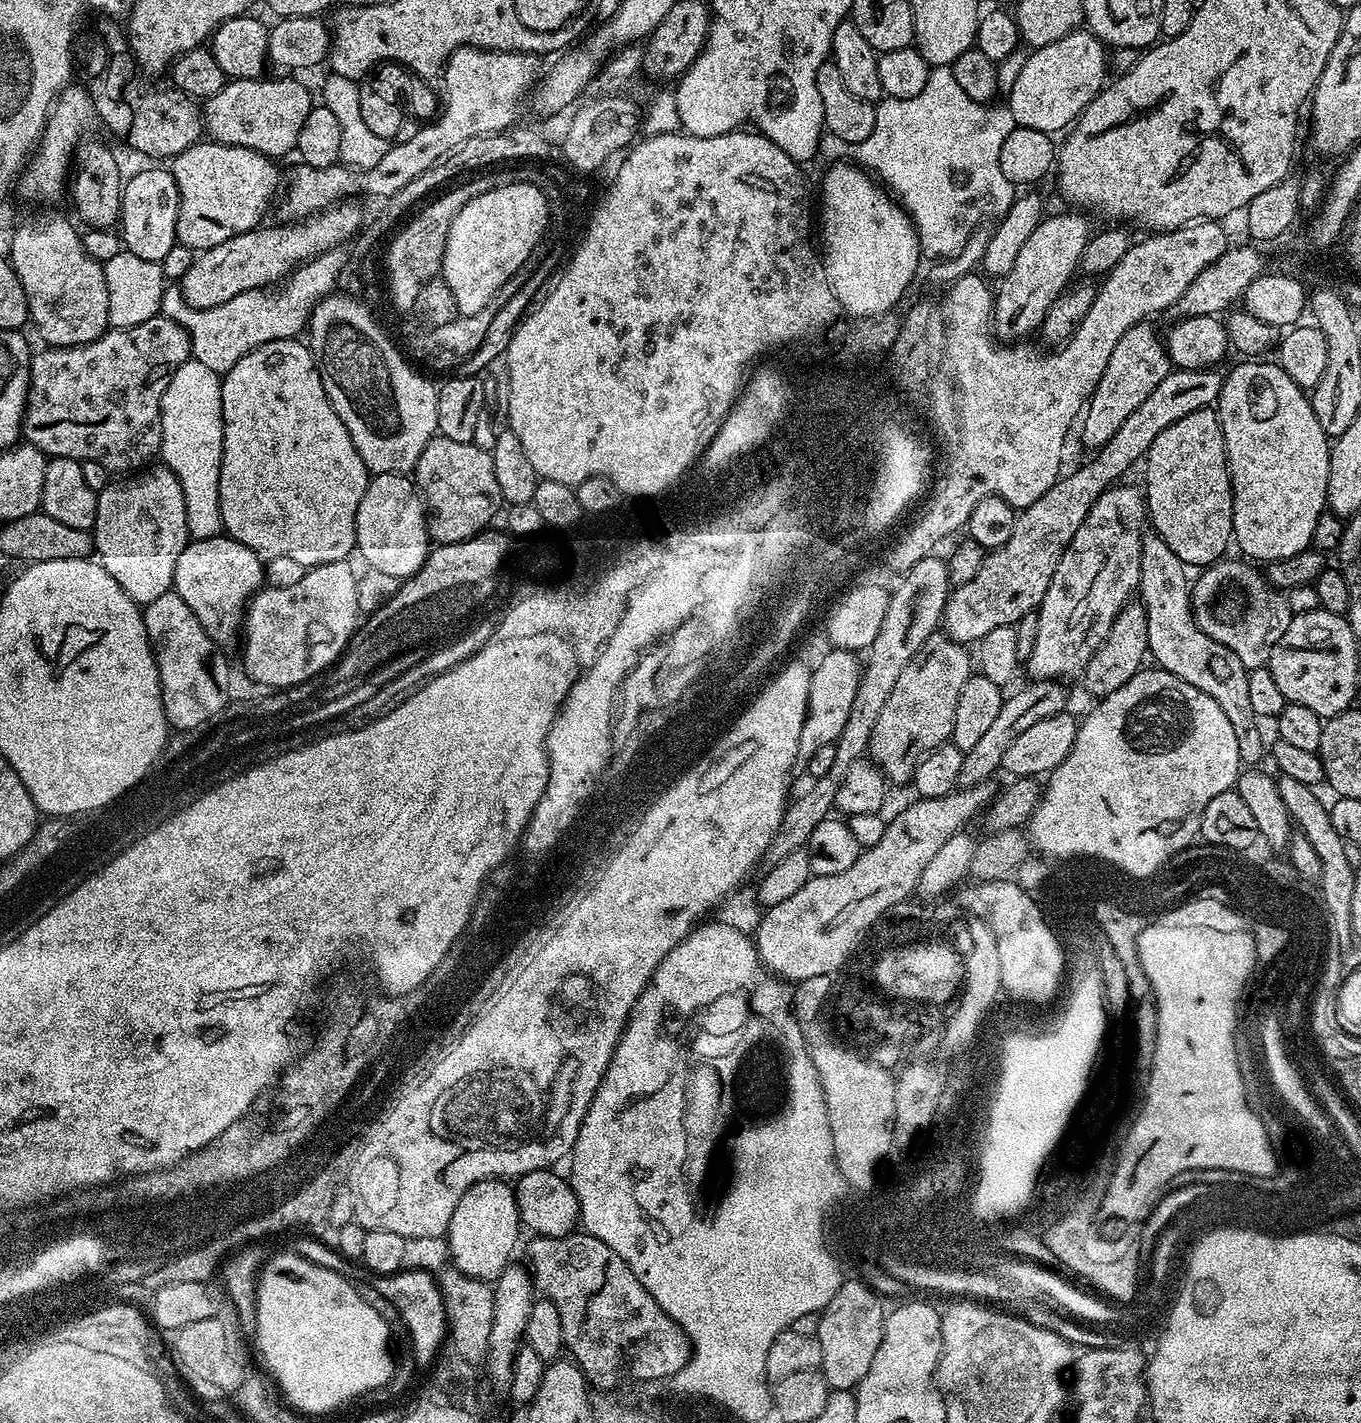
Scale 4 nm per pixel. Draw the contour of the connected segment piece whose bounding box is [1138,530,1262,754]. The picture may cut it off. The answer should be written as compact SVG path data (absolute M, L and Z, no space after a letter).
M1145 531L1140 555L1138 598L1146 614L1149 655L1164 671L1189 682L1190 686L1202 690L1218 702L1234 729L1238 750L1242 754L1247 751L1248 744L1258 744L1262 740L1262 732L1258 726L1260 722L1254 714L1247 693L1249 671L1242 666L1232 650L1214 642L1197 627L1192 618L1192 582L1190 576L1188 580L1186 572L1187 565L1178 558L1178 554L1155 531Z

